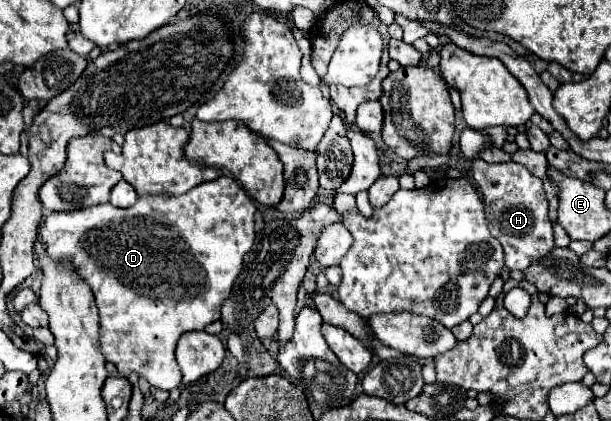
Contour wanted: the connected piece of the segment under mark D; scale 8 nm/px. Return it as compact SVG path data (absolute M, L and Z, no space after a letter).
M221 176L217 180L205 182L203 186L195 186L195 190L189 190L187 194L179 194L175 198L139 198L131 208L115 208L111 204L103 204L103 206L91 206L87 210L73 210L73 212L63 212L63 214L47 214L47 218L41 222L39 226L39 236L49 252L49 256L53 258L69 258L73 260L79 276L83 276L83 280L87 280L87 284L91 286L93 294L95 294L95 302L99 308L99 344L101 344L101 354L107 362L115 364L119 376L127 378L129 374L137 374L139 378L145 378L151 386L159 388L159 390L173 390L179 388L183 382L181 370L175 362L175 346L177 340L183 332L189 330L203 330L207 324L215 322L221 318L221 306L227 300L227 296L231 294L231 288L241 272L243 266L243 256L251 250L253 240L255 240L255 228L253 228L253 216L255 216L255 204L249 198L249 194L229 176Z

